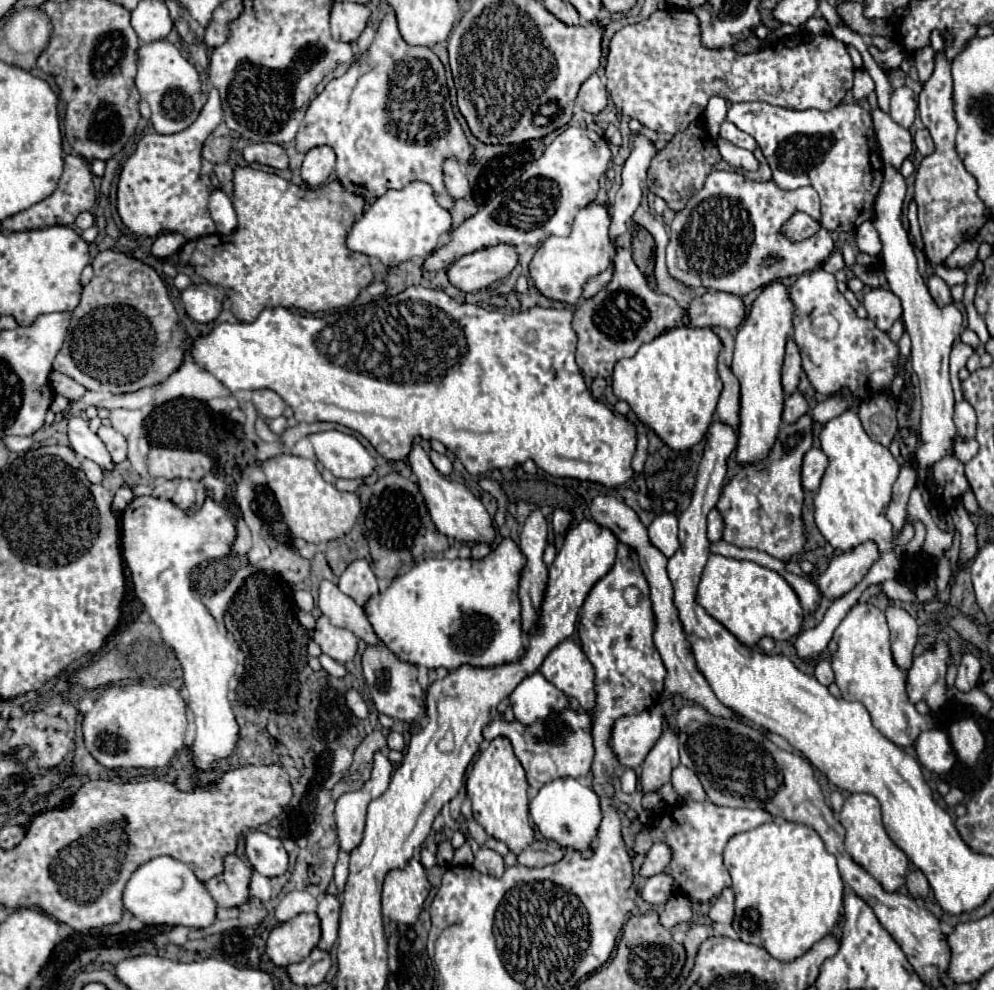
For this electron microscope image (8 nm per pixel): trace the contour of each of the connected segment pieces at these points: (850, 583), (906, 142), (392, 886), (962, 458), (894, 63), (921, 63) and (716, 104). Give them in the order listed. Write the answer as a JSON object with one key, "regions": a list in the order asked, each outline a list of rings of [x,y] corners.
{"regions":[[[[867,540],[857,548],[835,556],[829,568],[815,580],[815,584],[827,598],[837,600],[863,580],[863,576],[869,572],[877,558],[879,558],[877,542]]],[[[881,108],[873,110],[873,124],[883,162],[891,164],[895,170],[901,170],[901,164],[913,154],[911,132],[895,124],[891,116]]],[[[415,858],[405,868],[389,870],[383,884],[383,916],[393,922],[413,924],[419,918],[425,898],[429,896],[429,880],[423,864]]],[[[957,436],[955,448],[953,448],[953,456],[955,456],[959,462],[967,464],[967,462],[973,458],[973,454],[977,454],[977,441],[975,439],[963,440],[963,438]]],[[[895,44],[895,46],[889,48],[887,52],[881,52],[881,50],[869,46],[869,52],[873,54],[873,58],[877,60],[877,64],[879,64],[883,70],[895,70],[895,68],[899,68],[901,62],[903,62],[903,58],[907,56],[907,52],[905,52],[905,48],[903,48],[901,44]]],[[[923,46],[913,52],[913,62],[919,72],[919,82],[925,82],[933,74],[933,54],[935,52],[931,46]]],[[[713,96],[713,98],[709,100],[705,112],[703,112],[705,128],[709,130],[709,134],[711,134],[713,138],[719,134],[719,126],[721,126],[721,122],[725,120],[725,116],[727,116],[727,102],[725,102],[723,98]]]]}

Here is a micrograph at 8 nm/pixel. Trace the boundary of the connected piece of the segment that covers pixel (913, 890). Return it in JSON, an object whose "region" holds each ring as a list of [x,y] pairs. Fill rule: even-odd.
{"region":[[[913,870],[907,876],[907,890],[913,898],[925,898],[929,894],[929,882],[921,870]]]}

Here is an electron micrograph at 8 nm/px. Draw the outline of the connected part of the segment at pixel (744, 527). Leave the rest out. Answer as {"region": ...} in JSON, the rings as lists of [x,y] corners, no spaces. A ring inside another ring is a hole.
{"region":[[[803,414],[793,424],[781,424],[779,438],[767,460],[757,466],[741,468],[725,486],[715,504],[723,518],[723,540],[739,548],[757,548],[773,558],[789,560],[803,550],[805,532],[801,520],[803,486],[801,464],[805,452],[813,446],[813,418]]]}

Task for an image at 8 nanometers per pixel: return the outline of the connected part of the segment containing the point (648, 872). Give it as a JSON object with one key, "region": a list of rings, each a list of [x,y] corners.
{"region":[[[655,842],[645,856],[645,862],[641,866],[641,876],[649,878],[653,874],[663,872],[663,868],[671,862],[671,858],[673,858],[673,850],[665,842]]]}

